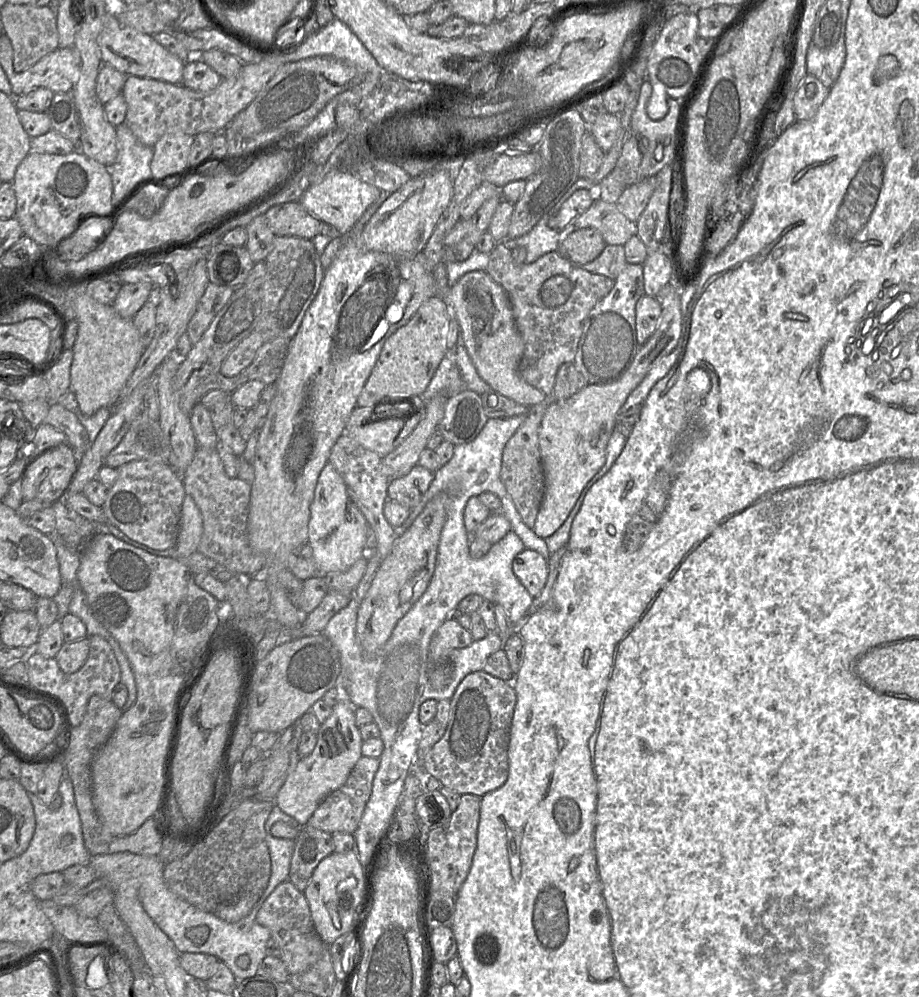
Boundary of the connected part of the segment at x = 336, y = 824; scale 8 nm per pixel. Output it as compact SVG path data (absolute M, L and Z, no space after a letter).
M362 755L352 769L345 784L330 793L320 803L306 825L328 833L346 832L354 834L354 832L358 829L366 804L371 796L373 780L379 765L379 758Z

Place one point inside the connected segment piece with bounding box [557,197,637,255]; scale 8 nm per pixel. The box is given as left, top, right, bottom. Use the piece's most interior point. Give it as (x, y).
(615, 228)

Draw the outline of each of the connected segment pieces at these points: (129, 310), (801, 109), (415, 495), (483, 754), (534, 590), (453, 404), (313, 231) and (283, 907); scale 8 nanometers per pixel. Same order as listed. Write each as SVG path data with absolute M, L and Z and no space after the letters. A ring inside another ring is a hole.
M151 282L124 284L112 303L114 310L125 319L133 319L148 301L154 285Z
M807 74L794 95L794 113L797 121L813 118L829 95L826 87L813 75Z
M417 464L404 476L390 480L388 501L397 502L412 510L428 491L433 479L434 472Z
M483 670L468 674L450 699L446 731L427 753L424 759L425 770L439 780L442 786L460 795L472 794L481 798L504 785L509 774L508 745L516 701L513 682L506 682Z
M524 549L513 560L513 572L529 594L540 595L548 577L548 561L538 552Z
M465 389L448 398L437 431L454 446L467 444L477 437L488 419L481 396Z
M299 201L275 205L263 215L275 236L296 236L312 240L316 235L320 234L321 221L310 214Z
M291 881L280 883L259 908L256 921L270 930L271 938L281 951L280 959L290 975L301 973L321 956L326 945L315 930L308 901Z

